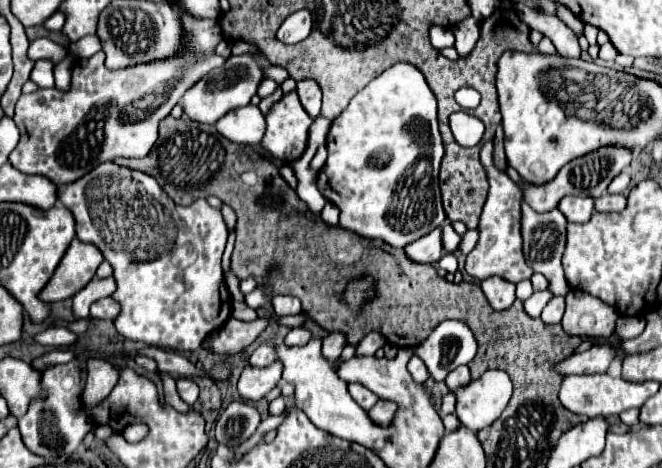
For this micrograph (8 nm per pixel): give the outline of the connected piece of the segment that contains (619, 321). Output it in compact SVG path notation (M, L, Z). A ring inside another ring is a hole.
M620 314L616 318L616 336L624 338L624 340L636 338L636 336L642 334L644 326L646 326L644 316L624 316L624 314Z

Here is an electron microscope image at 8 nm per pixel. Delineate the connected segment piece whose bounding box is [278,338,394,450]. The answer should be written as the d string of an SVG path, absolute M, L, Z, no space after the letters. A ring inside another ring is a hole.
M312 338L302 348L282 346L278 348L278 358L284 364L282 380L292 382L296 386L296 394L294 394L296 406L304 410L320 430L340 436L348 442L358 442L370 450L392 438L394 434L392 426L380 426L372 422L368 412L352 400L352 396L348 394L348 384L336 376L332 364L322 356L322 338Z

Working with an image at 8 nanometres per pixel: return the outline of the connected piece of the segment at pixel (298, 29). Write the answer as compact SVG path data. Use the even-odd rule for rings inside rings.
M302 10L294 12L294 16L288 16L282 22L276 38L284 44L296 44L304 40L310 34L310 30L312 30L312 14L308 10Z

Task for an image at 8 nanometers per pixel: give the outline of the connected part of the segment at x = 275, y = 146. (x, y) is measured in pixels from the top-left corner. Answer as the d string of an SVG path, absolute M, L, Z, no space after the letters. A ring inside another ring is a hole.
M286 94L280 102L272 106L266 116L266 134L262 140L262 148L274 160L296 160L306 148L310 124L312 118L302 108L298 94Z

